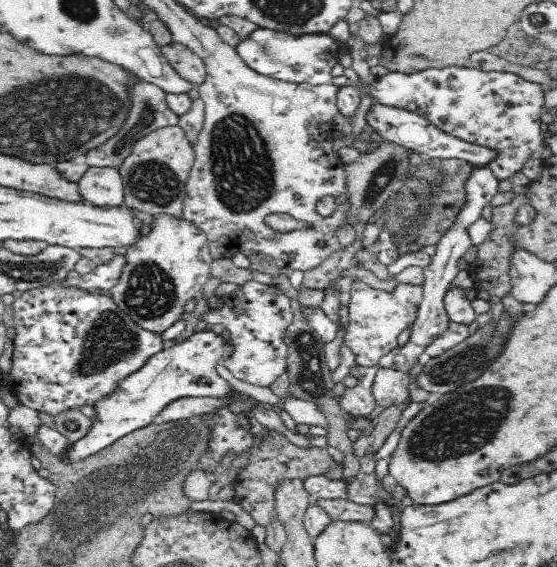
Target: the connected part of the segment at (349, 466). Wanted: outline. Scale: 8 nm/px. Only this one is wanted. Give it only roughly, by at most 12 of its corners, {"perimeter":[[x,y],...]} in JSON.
{"perimeter":[[306,316],[283,329],[287,395],[317,403],[325,438],[339,449],[343,479],[360,469],[336,401],[324,342]]}

